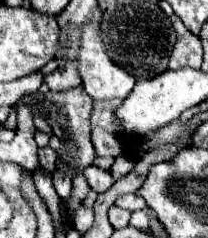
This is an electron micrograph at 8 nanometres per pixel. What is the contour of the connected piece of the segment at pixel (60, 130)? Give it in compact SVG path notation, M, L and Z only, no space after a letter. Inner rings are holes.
M71 89L63 93L33 93L29 97L23 97L17 105L27 105L33 113L33 117L43 117L49 121L53 135L57 135L63 141L63 151L57 153L57 169L71 175L73 171L83 171L83 167L91 165L95 159L95 149L91 143L91 127L89 127L89 113L91 113L91 99L85 95L83 89Z

